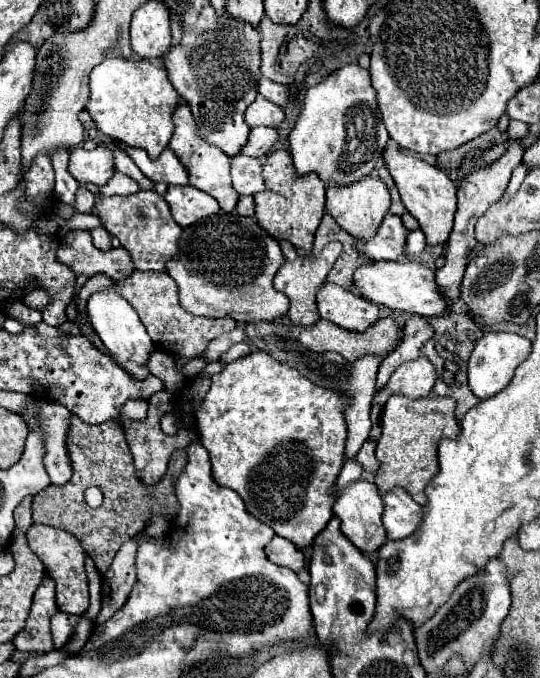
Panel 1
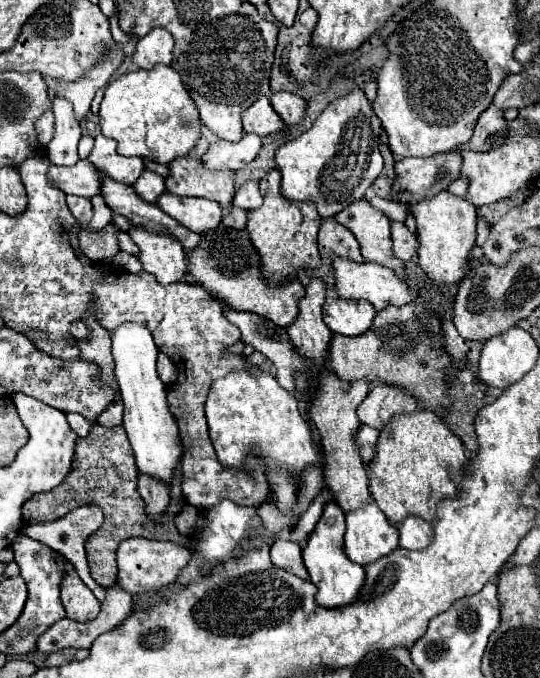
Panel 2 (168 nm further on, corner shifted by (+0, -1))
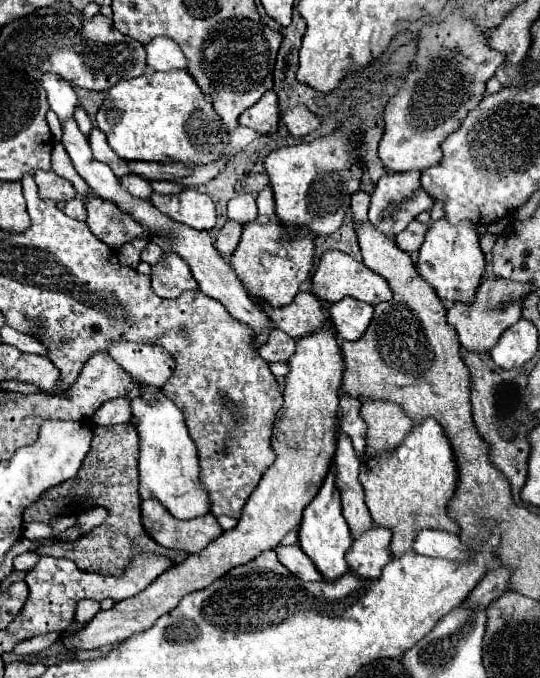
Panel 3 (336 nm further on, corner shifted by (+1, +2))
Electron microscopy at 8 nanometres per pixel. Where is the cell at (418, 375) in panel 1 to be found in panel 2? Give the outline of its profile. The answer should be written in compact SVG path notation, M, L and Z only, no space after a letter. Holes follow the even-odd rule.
M376 384L368 392L368 396L358 406L358 420L366 426L376 428L378 432L384 430L384 426L396 416L396 414L410 414L416 412L418 402L414 398L408 398L406 392L394 388Z

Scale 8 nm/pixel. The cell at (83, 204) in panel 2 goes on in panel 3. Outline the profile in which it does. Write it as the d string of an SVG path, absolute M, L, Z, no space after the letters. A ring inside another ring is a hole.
M71 199L71 201L65 201L63 205L61 205L61 209L63 209L63 213L65 215L69 215L69 217L73 217L73 219L77 219L77 221L85 221L87 219L87 209L85 209L85 203L81 201L81 199Z

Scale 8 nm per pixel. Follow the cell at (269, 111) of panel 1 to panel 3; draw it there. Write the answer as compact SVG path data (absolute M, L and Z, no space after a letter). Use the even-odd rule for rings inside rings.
M267 91L253 107L241 113L239 125L245 125L263 135L275 133L279 127L279 103L273 91Z

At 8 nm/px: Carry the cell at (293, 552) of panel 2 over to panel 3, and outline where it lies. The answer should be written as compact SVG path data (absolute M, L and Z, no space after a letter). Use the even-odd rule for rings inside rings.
M277 545L273 549L279 557L279 563L285 565L293 575L303 581L321 581L321 573L315 569L311 559L301 551L299 545Z

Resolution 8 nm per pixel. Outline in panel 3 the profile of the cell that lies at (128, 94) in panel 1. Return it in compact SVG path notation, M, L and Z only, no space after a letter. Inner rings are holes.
M185 69L165 71L165 73L143 73L137 79L119 81L107 91L107 99L103 101L97 117L97 127L107 135L111 149L127 161L183 161L189 165L211 163L229 149L229 133L221 127L219 115L213 111L211 103L205 101L205 95L193 81L193 77Z

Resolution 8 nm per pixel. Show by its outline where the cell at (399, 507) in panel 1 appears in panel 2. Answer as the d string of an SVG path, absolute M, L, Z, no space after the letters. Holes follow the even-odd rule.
M408 516L398 530L400 530L400 546L406 550L424 550L430 546L434 536L434 528L418 516Z

